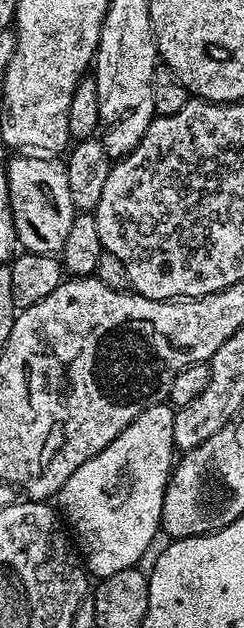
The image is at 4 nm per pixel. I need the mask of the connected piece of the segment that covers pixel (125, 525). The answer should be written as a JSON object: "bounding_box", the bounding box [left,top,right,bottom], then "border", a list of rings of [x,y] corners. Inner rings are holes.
{"bounding_box":[58,404,177,580],"border":[[[160,404],[145,408],[141,416],[133,419],[107,447],[97,452],[97,456],[85,460],[85,464],[81,464],[81,468],[77,468],[77,472],[73,472],[73,476],[69,476],[69,480],[65,480],[65,484],[59,489],[58,513],[69,527],[86,569],[94,577],[96,574],[96,579],[102,580],[113,576],[113,572],[125,572],[138,567],[143,553],[150,548],[155,533],[160,533],[163,497],[177,458],[177,447],[173,440],[174,419],[175,410],[170,405]]]}

